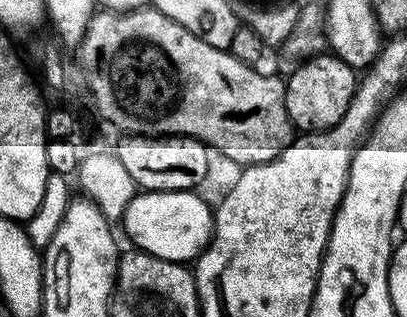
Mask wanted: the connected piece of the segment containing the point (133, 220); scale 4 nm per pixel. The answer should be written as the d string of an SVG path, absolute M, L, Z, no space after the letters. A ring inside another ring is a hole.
M149 190L136 193L123 209L122 222L124 232L131 237L132 247L170 262L184 264L198 259L210 246L211 234L215 231L212 207L207 207L206 200L199 192L190 190Z

